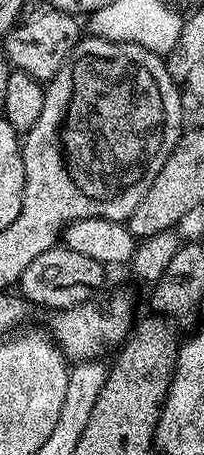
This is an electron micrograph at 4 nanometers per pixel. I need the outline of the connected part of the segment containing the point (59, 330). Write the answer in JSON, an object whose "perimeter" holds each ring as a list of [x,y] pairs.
{"perimeter":[[[116,291],[112,296],[97,294],[85,303],[70,308],[53,310],[46,324],[56,341],[56,346],[72,361],[88,361],[107,347],[115,348],[130,332],[132,319],[132,295],[128,291]]]}

